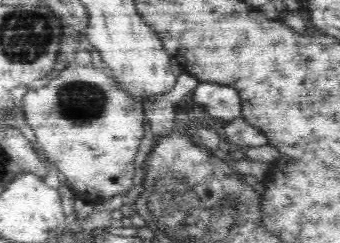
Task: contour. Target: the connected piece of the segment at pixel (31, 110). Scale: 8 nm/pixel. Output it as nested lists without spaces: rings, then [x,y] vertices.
[[[90,65],[65,66],[60,68],[58,76],[53,76],[48,86],[27,92],[24,96],[26,126],[32,126],[36,132],[38,146],[48,154],[58,170],[66,176],[76,198],[100,204],[102,200],[124,194],[132,187],[134,176],[134,157],[144,136],[145,112],[141,102],[135,102],[117,86],[116,79],[104,70]]]

